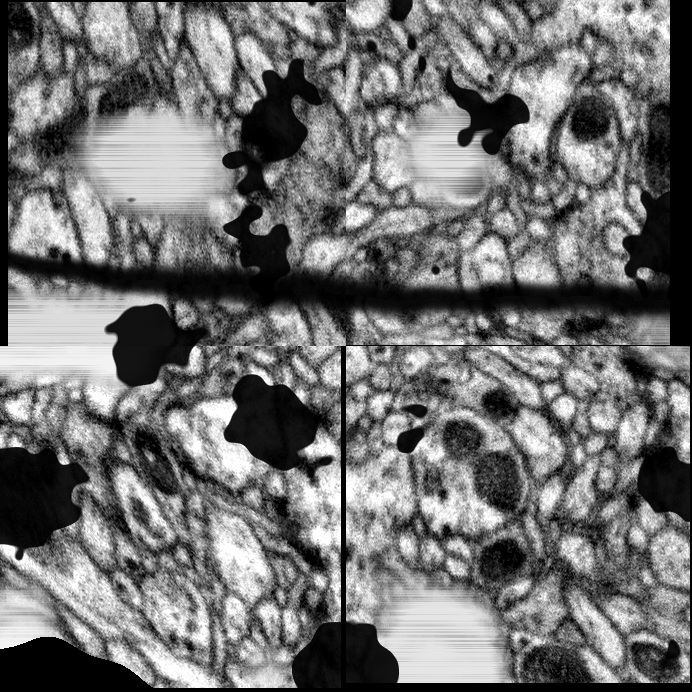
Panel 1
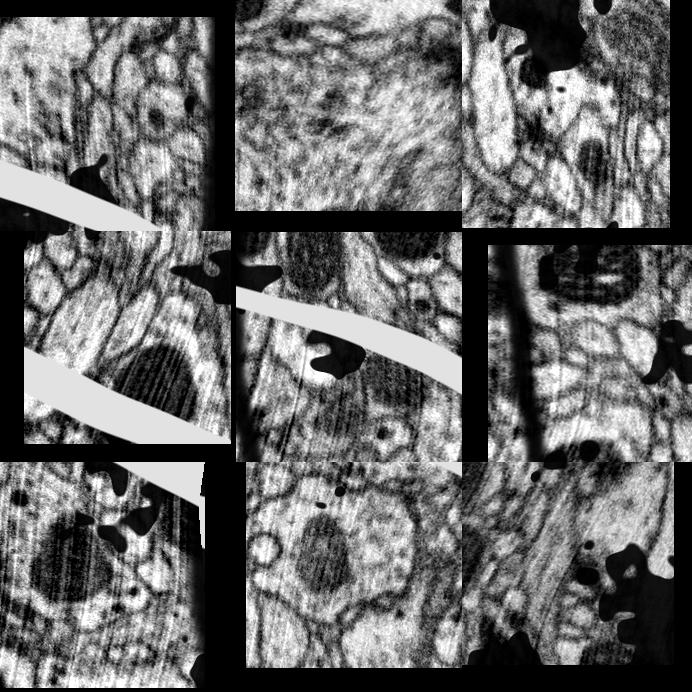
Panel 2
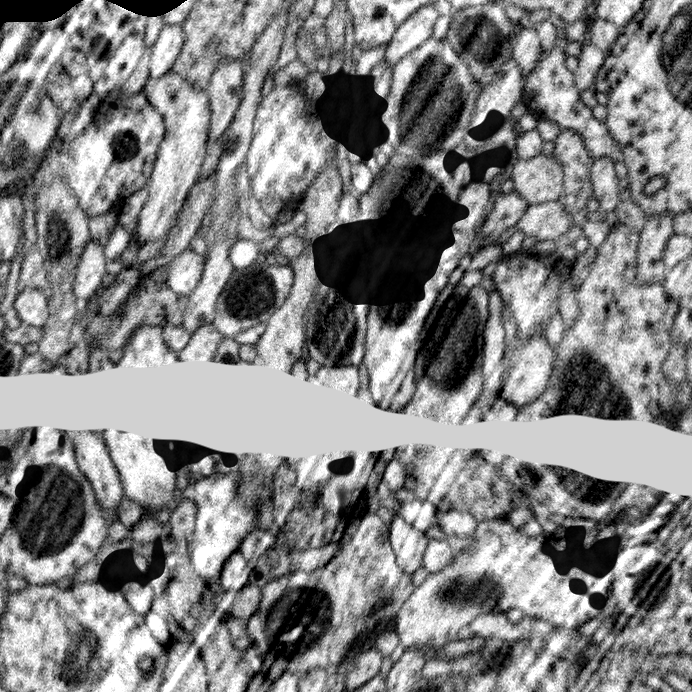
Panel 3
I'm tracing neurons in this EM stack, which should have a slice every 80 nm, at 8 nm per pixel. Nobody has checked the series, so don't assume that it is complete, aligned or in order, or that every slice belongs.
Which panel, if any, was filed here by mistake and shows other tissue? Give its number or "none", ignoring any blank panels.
none

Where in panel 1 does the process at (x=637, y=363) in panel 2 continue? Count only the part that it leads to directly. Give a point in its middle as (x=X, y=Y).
(x=253, y=57)

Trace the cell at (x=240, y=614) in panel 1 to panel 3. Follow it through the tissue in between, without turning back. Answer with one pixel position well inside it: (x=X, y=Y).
(x=167, y=47)

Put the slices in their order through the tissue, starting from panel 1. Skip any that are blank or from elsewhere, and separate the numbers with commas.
1, 3, 2

